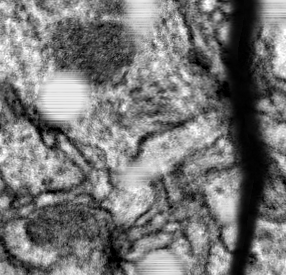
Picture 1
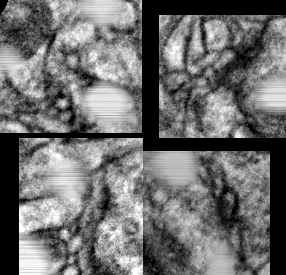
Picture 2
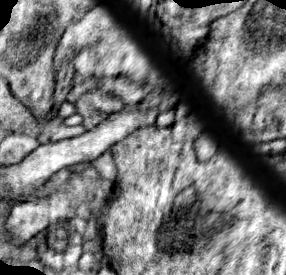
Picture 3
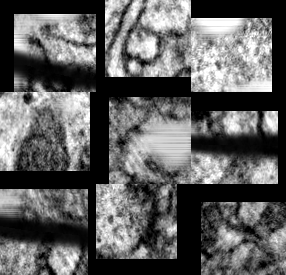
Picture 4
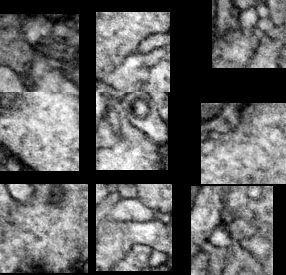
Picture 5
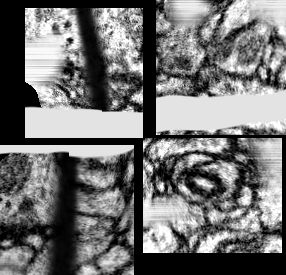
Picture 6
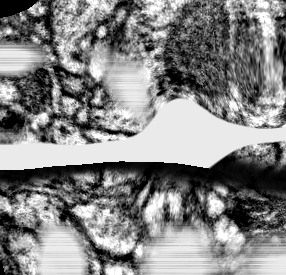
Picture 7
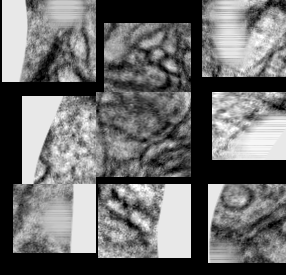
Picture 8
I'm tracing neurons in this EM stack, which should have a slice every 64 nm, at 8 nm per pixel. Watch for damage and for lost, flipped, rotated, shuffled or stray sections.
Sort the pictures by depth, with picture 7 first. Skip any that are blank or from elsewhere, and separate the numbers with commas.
7, 1, 2, 3, 8, 5, 6, 4

